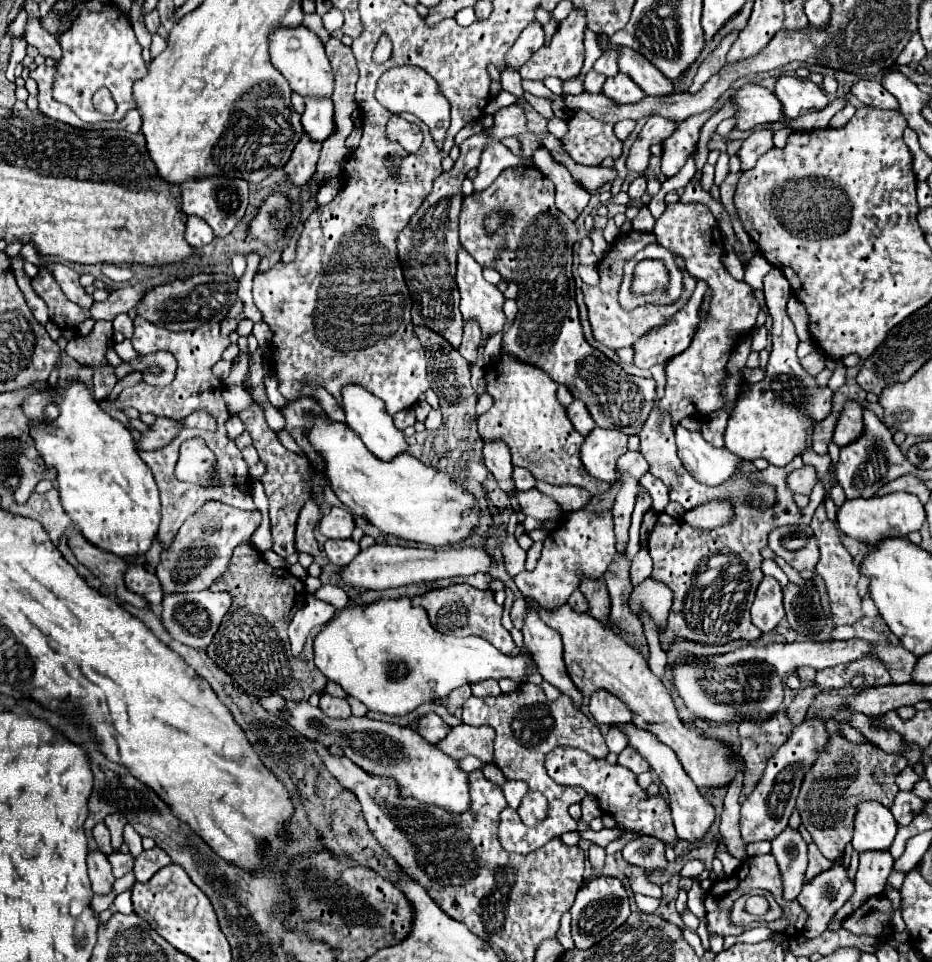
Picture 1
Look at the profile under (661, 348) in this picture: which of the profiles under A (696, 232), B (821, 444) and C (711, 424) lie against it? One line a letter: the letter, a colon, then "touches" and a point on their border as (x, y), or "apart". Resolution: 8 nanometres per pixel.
A: touches (688, 345)
B: apart
C: apart

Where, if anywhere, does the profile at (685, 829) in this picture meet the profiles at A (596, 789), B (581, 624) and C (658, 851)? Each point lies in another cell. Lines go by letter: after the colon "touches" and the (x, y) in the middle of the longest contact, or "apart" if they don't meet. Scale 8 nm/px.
A: touches (672, 819)
B: touches (670, 748)
C: apart

